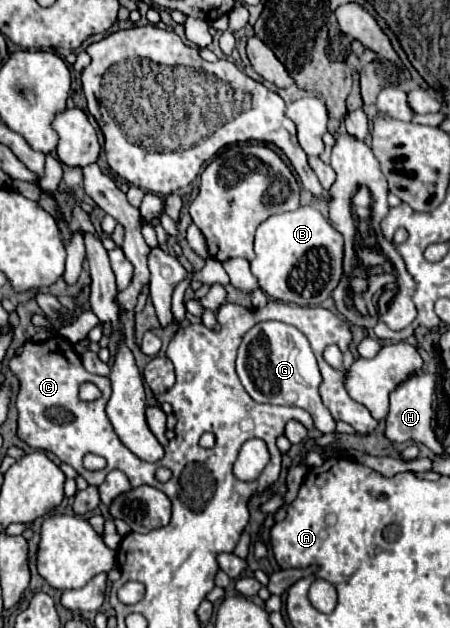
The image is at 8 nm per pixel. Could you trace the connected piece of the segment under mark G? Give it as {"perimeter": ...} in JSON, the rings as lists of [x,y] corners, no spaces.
{"perimeter":[[[264,321],[254,325],[242,339],[236,359],[236,373],[246,389],[246,393],[256,403],[270,405],[294,405],[310,411],[314,425],[320,433],[334,433],[336,421],[330,411],[324,407],[318,387],[322,383],[322,375],[316,365],[316,357],[310,349],[310,343],[304,333],[296,327],[280,323],[280,321]]]}

